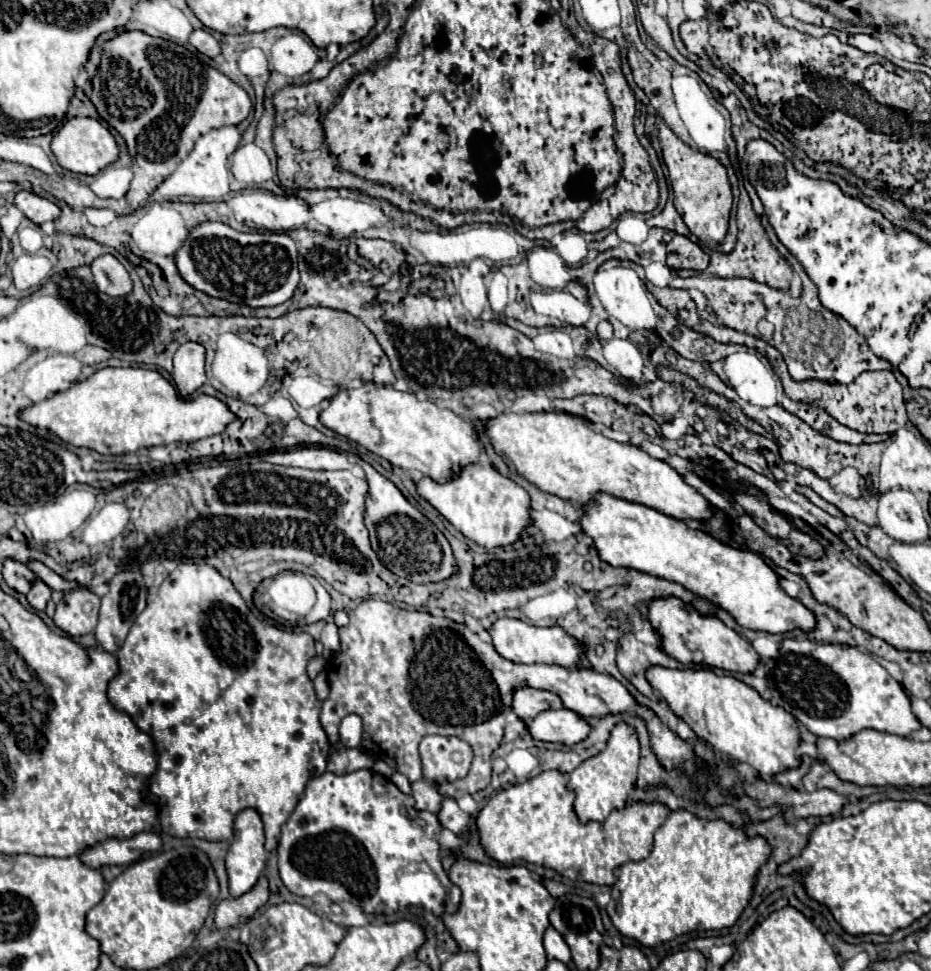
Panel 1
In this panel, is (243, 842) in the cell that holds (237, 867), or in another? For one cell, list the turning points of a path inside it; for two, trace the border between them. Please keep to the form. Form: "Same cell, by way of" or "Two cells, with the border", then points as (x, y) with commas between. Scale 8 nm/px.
Same cell, by way of (247, 855)

